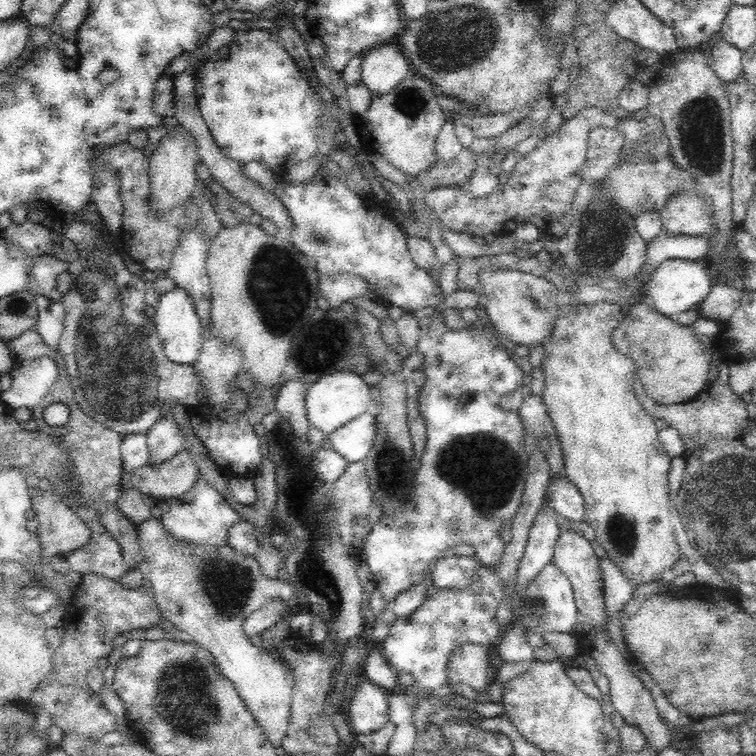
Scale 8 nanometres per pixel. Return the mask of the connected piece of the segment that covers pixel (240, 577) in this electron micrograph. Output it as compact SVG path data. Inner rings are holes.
M150 517L137 525L138 540L141 552L147 564L149 579L147 583L154 591L155 604L160 609L163 619L170 621L177 630L186 632L194 643L206 649L214 658L215 663L232 681L240 699L246 703L248 711L265 732L265 738L272 747L280 751L280 746L286 736L288 720L291 714L291 699L294 690L294 677L291 667L286 666L275 655L264 652L264 648L256 648L244 631L246 618L252 612L265 606L270 599L280 598L292 603L299 599L297 591L286 582L278 578L265 578L262 575L254 555L237 552L228 543L220 546L196 546L186 541L170 536L163 527L160 519Z

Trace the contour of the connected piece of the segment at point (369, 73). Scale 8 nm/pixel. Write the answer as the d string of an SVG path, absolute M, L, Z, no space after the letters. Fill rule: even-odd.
M380 42L362 52L361 81L373 93L388 93L404 81L409 68L401 49L394 43Z

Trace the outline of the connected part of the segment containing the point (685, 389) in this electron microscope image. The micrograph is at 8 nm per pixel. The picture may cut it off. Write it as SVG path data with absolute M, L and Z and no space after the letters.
M633 301L628 314L613 330L612 344L621 354L633 359L648 396L662 405L678 404L694 398L704 390L712 354L696 338L693 325L682 325L673 318L660 314L648 301Z

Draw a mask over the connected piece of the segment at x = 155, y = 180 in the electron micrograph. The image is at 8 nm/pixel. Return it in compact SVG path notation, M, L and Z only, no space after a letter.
M179 126L170 130L160 140L160 145L153 150L152 158L149 160L149 179L151 193L152 211L154 213L168 213L178 204L186 202L193 194L197 186L196 165L199 160L198 147L194 137L183 127Z

